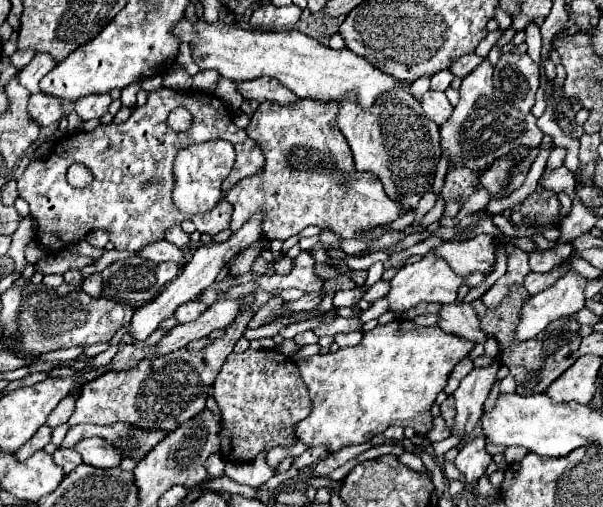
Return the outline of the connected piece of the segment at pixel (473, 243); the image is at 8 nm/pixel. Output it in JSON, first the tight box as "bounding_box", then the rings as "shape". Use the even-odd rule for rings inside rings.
{"bounding_box":[434,234,496,276],"shape":[[[478,234],[468,240],[454,240],[454,242],[444,242],[440,244],[434,254],[442,256],[450,268],[458,276],[468,276],[474,272],[488,274],[494,268],[496,262],[496,236],[494,234]]]}

